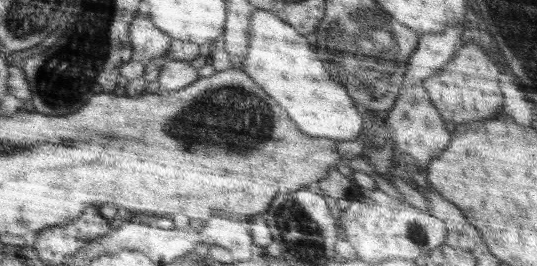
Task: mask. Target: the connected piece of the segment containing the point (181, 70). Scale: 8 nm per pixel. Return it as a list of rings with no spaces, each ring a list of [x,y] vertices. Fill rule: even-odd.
[[[163,58],[157,81],[164,92],[171,92],[187,87],[199,78],[197,68],[190,62]]]

